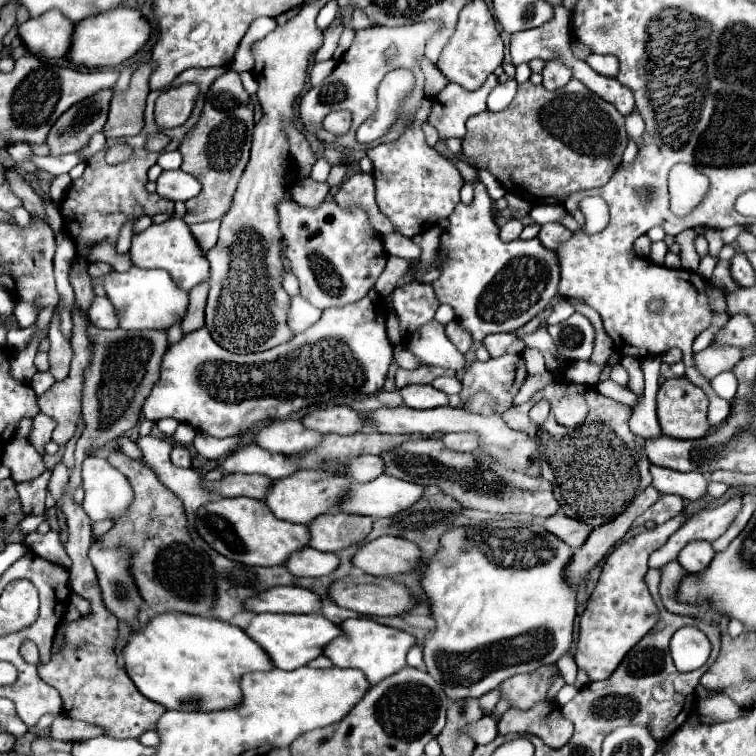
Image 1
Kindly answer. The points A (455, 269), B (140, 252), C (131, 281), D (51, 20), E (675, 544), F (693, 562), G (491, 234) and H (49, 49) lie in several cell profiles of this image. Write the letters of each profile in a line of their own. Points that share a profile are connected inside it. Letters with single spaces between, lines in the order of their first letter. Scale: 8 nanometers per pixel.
A G
B
C
D H
E
F

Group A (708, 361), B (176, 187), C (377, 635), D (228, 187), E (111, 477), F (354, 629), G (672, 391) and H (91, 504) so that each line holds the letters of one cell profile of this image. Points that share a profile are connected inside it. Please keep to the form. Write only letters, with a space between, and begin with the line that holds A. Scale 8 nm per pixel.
A
B
C F
D
E H
G

